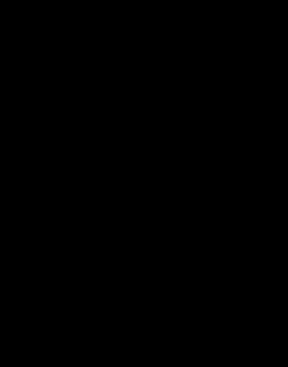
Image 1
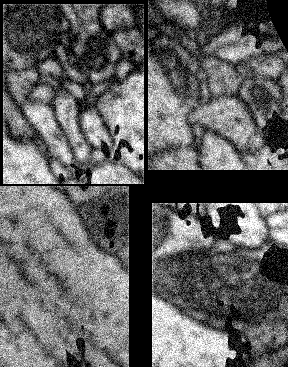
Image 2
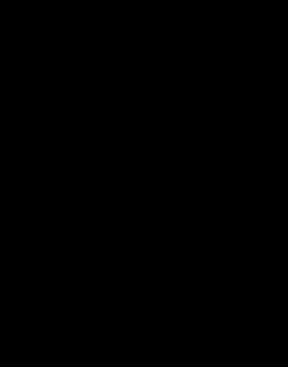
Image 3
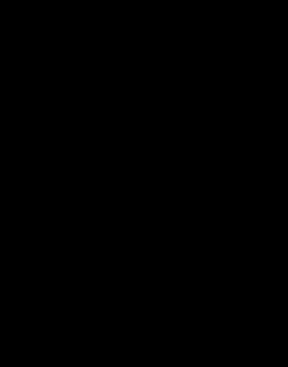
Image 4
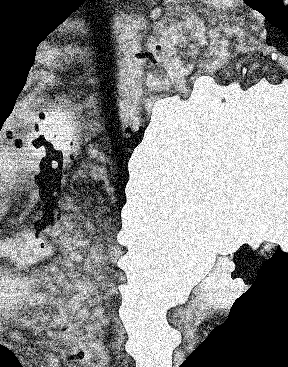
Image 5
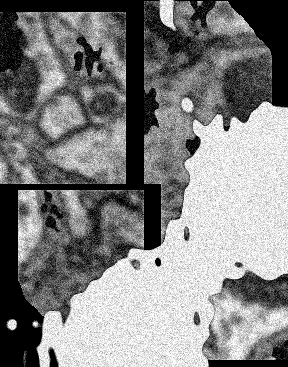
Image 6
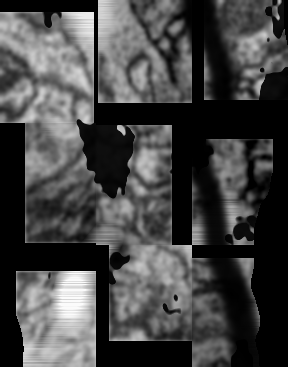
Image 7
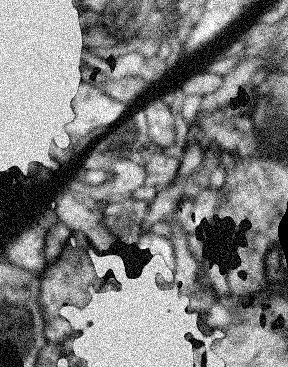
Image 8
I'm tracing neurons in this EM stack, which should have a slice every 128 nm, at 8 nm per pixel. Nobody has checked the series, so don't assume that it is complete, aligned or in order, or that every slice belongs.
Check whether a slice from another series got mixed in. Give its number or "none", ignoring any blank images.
6

